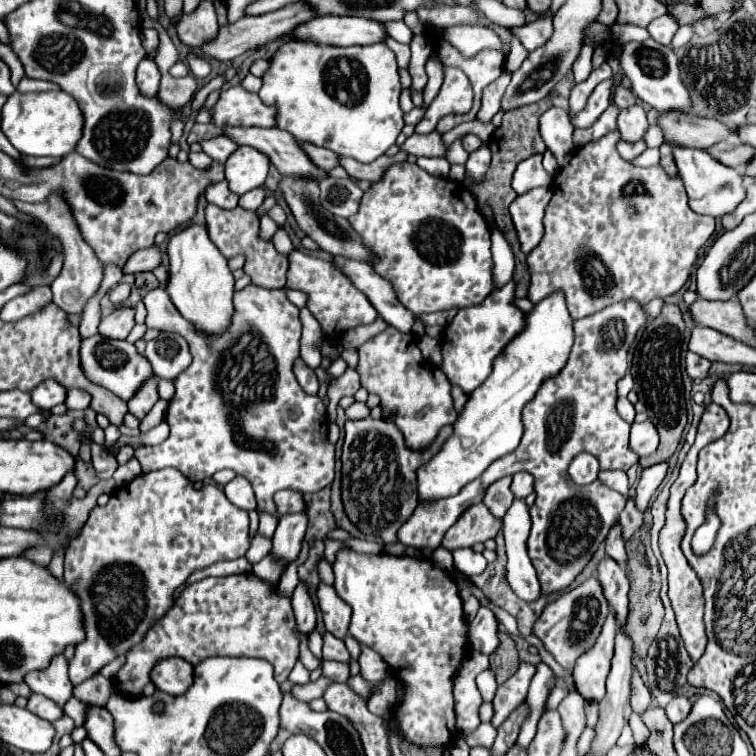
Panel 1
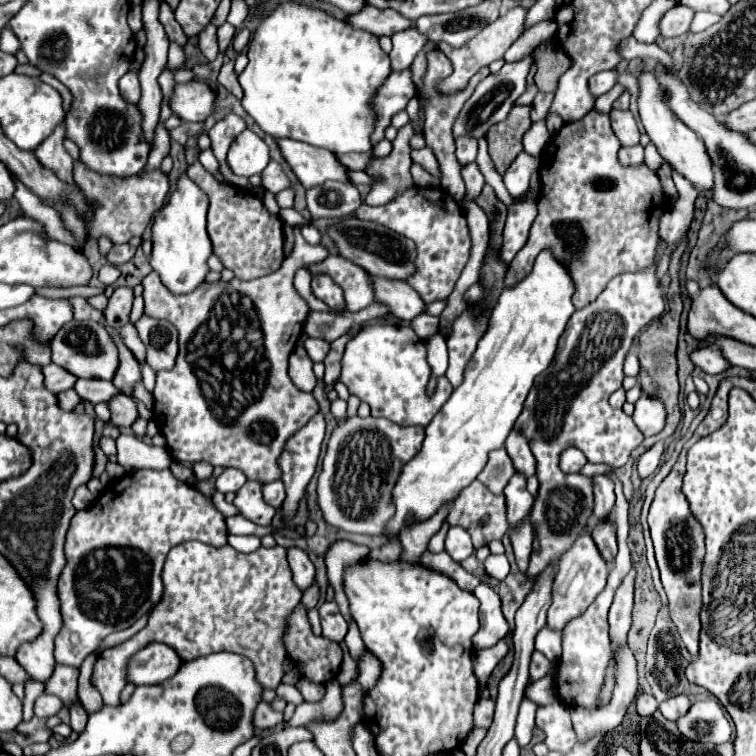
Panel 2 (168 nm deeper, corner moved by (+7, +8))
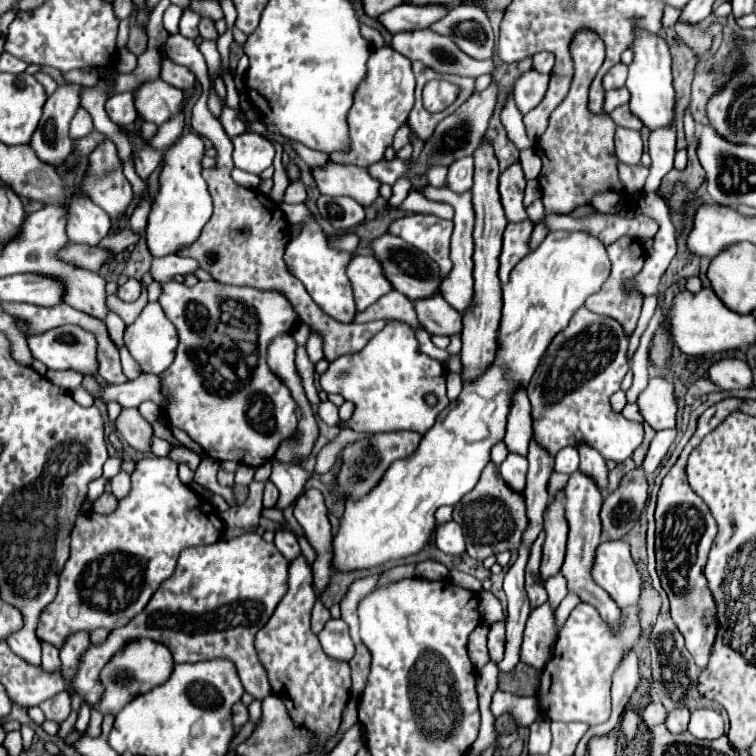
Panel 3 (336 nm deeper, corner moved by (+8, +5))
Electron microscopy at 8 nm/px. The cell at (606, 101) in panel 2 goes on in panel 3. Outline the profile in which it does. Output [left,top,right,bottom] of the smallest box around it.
[603,87,629,113]

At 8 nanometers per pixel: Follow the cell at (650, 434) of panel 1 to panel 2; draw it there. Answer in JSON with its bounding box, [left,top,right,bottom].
[632,394,666,436]

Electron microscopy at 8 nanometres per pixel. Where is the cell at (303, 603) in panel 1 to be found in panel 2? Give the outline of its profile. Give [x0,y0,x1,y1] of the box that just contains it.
[288,548,314,590]

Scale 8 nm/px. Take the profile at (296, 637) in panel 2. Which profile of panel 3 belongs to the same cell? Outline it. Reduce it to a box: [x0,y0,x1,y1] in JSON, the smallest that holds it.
[255,557,351,751]

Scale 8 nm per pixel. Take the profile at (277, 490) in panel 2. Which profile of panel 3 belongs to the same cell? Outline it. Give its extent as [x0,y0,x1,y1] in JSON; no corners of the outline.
[263,481,279,507]

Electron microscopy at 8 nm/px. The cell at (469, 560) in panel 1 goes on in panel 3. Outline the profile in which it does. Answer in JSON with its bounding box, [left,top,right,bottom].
[437,521,465,555]

